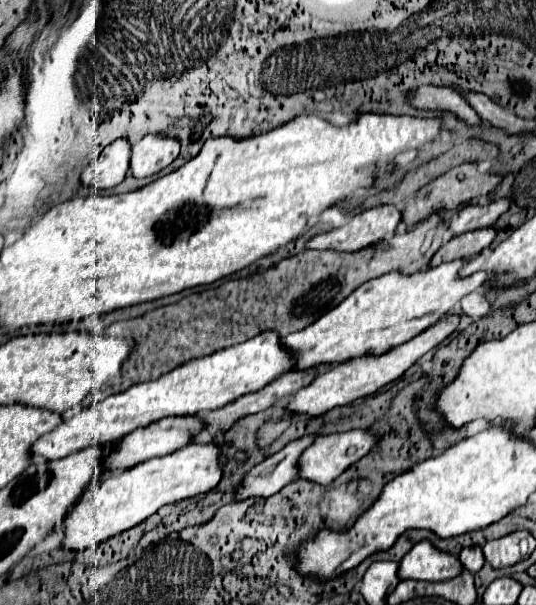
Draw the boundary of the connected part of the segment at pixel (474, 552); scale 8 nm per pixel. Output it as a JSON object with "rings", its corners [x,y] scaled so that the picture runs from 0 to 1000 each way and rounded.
{"rings":[[[879,901],[879,904],[868,904],[860,914],[856,914],[856,927],[864,931],[868,940],[875,944],[894,944],[905,931],[905,921],[901,921],[901,911],[894,901]]]}

